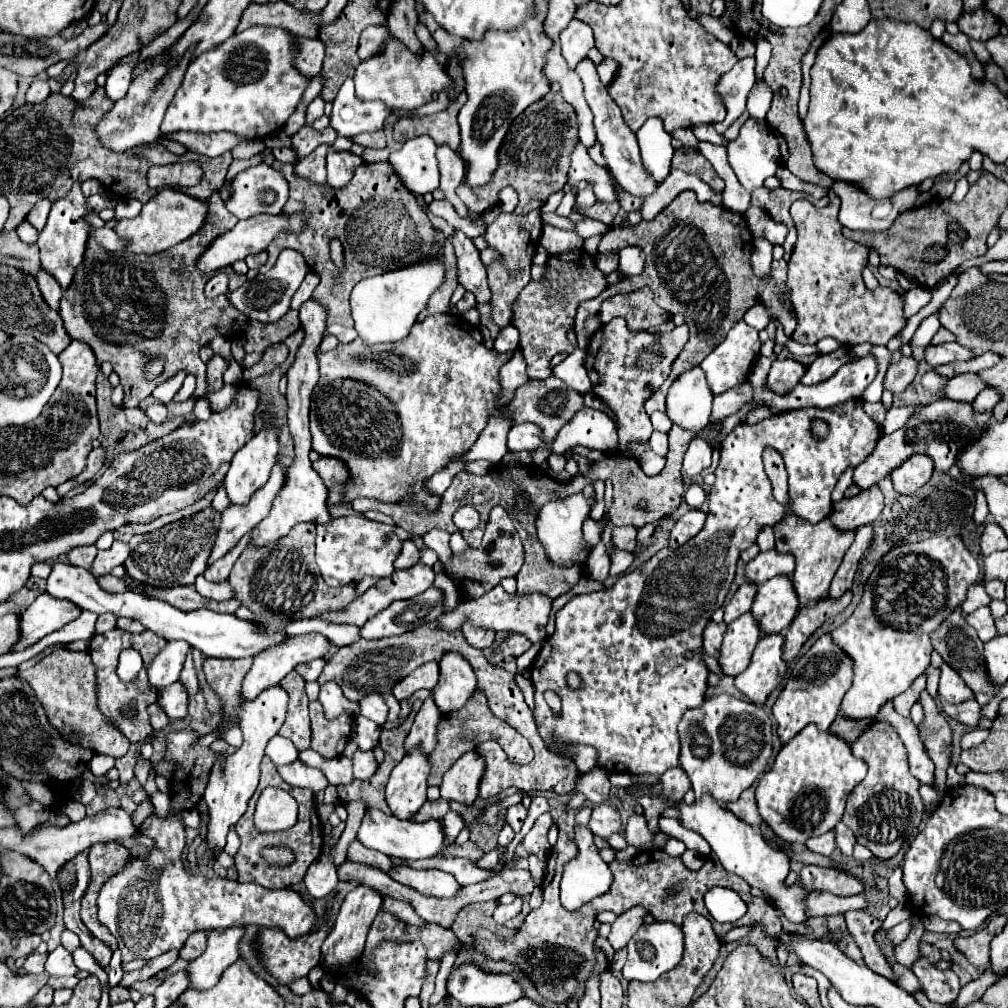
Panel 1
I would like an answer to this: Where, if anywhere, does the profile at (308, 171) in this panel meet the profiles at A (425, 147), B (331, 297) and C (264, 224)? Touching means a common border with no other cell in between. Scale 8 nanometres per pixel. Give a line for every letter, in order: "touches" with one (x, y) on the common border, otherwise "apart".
A: apart
B: touches (306, 179)
C: apart

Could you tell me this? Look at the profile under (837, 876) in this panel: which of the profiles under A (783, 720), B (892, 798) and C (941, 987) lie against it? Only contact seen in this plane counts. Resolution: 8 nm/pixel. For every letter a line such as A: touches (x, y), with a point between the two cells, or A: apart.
A: apart
B: apart
C: apart

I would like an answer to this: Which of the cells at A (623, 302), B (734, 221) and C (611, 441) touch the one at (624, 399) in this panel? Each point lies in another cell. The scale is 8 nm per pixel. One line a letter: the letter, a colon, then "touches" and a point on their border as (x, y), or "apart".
A: touches (625, 324)
B: touches (669, 371)
C: touches (617, 437)

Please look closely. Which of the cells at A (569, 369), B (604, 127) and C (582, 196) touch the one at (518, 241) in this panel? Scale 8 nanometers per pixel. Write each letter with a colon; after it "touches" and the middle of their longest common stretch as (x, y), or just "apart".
A: apart
B: apart
C: apart

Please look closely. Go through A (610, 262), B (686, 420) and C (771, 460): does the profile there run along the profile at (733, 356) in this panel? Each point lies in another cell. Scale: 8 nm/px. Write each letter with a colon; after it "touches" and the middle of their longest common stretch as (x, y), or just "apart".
A: apart
B: touches (705, 380)
C: apart

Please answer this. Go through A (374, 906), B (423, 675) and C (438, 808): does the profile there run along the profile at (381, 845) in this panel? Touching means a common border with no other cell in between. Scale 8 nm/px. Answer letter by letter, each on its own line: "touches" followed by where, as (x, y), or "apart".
A: apart
B: apart
C: touches (425, 821)

